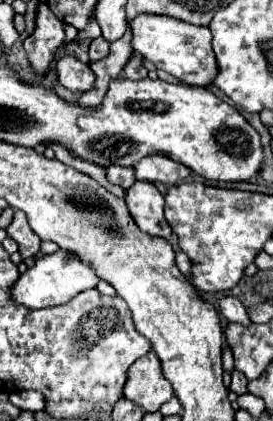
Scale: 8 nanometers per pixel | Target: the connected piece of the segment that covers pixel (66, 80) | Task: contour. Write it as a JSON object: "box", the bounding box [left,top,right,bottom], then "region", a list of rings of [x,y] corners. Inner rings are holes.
{"box":[57,55,95,91],"region":[[[65,55],[57,61],[57,75],[59,83],[71,91],[89,91],[93,89],[95,73],[89,65],[81,63],[73,55]]]}

